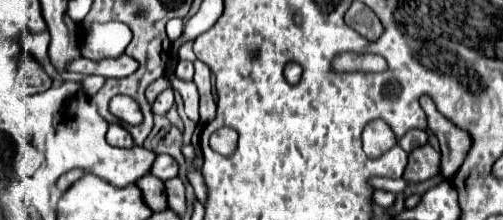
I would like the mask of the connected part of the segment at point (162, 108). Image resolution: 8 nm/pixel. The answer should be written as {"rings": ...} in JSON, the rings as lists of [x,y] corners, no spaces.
{"rings":[[[167,89],[167,91],[163,91],[157,99],[155,99],[155,103],[153,103],[153,113],[155,115],[165,115],[171,107],[173,107],[173,89]]]}

